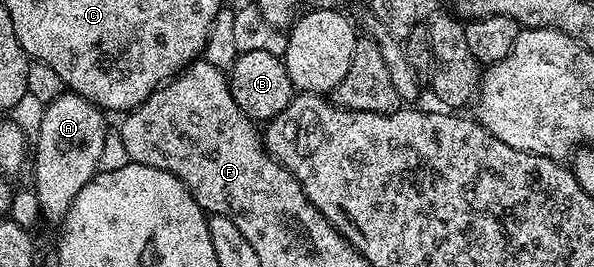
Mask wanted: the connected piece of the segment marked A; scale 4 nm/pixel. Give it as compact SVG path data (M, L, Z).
M66 91L46 104L40 125L35 132L35 159L33 161L33 190L40 203L42 218L60 222L74 200L99 170L98 161L109 134L106 114L82 95Z

